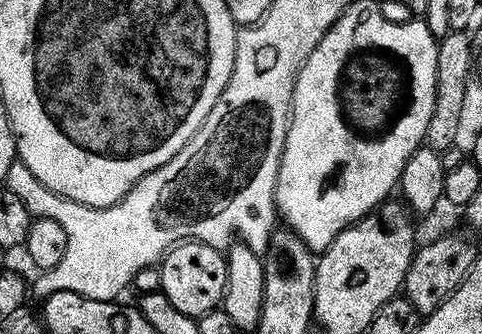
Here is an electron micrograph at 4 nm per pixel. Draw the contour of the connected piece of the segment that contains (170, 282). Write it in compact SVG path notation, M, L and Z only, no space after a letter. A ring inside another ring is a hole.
M182 241L171 247L159 264L161 283L159 290L179 309L194 317L218 310L225 298L227 285L227 259L218 248L206 243Z

